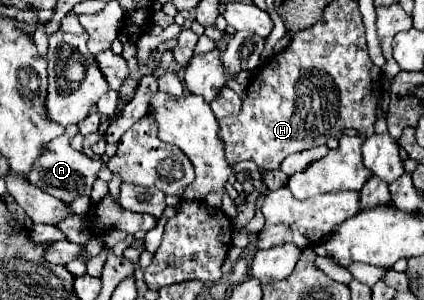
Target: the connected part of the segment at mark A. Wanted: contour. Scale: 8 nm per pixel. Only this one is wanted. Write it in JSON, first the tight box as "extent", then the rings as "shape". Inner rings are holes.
{"extent":[27,124,101,203],"shape":[[[76,124],[68,125],[63,135],[59,135],[47,143],[47,149],[43,149],[39,161],[35,161],[35,165],[31,167],[31,173],[27,173],[27,181],[31,185],[43,189],[45,193],[49,193],[65,203],[71,203],[79,195],[91,195],[91,185],[97,179],[97,171],[101,169],[101,161],[93,161],[69,145],[71,136],[77,133]]]}

